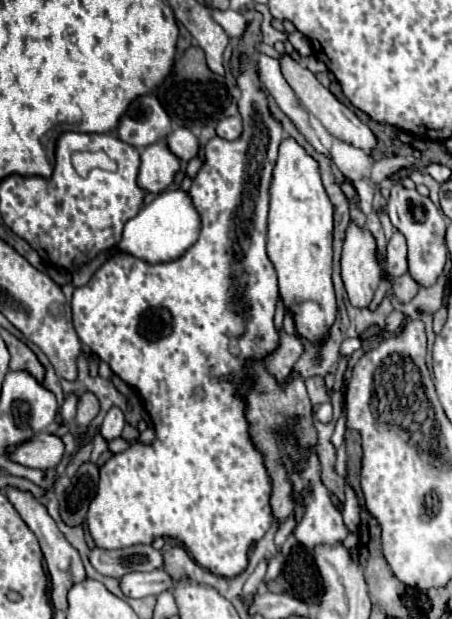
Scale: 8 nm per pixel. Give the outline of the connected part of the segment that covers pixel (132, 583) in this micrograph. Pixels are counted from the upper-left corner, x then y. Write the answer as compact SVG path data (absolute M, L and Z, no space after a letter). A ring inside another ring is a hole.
M162 570L152 572L130 572L120 578L120 590L126 598L146 598L150 594L158 596L164 590L170 590L174 582Z

